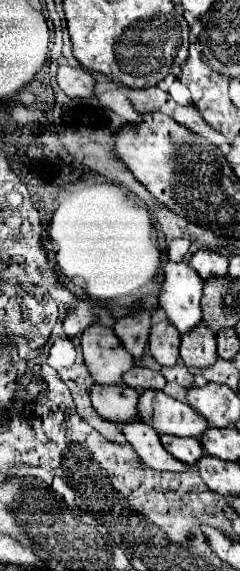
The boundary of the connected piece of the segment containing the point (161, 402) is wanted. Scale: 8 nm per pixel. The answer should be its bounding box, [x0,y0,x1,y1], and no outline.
[138,389,208,437]

